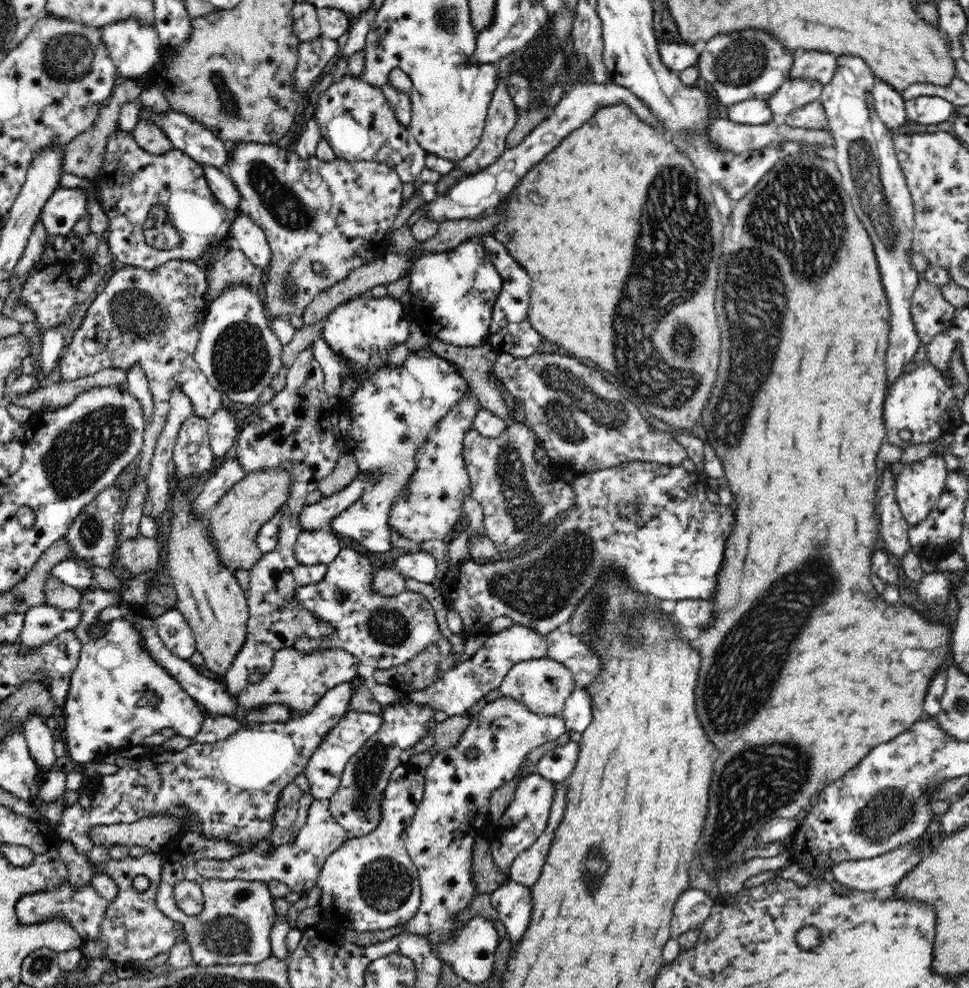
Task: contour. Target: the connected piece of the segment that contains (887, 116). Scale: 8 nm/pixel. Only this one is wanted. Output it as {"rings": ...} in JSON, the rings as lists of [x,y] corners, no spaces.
{"rings":[[[874,78],[872,96],[874,97],[876,113],[888,129],[900,128],[906,124],[905,100],[895,88]]]}

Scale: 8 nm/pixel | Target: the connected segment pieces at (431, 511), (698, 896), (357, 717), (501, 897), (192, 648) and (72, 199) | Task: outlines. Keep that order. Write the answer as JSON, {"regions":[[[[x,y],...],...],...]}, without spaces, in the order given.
{"regions":[[[[475,396],[462,397],[438,422],[428,440],[417,450],[416,468],[408,483],[407,493],[391,506],[389,529],[414,542],[447,540],[460,519],[464,497],[471,494],[469,474],[463,459],[463,440],[472,429],[474,415],[480,406]]],[[[688,888],[676,901],[670,922],[671,938],[697,929],[710,916],[714,900],[702,889]]],[[[347,710],[339,724],[326,736],[324,743],[314,752],[312,759],[304,770],[310,783],[310,794],[314,800],[328,801],[338,791],[341,776],[352,756],[355,756],[373,735],[376,735],[383,724],[381,715],[370,712]]],[[[511,878],[502,881],[491,893],[492,906],[498,912],[498,920],[507,929],[512,944],[516,944],[524,936],[533,911],[531,887],[514,882]]],[[[177,608],[167,610],[157,616],[155,621],[158,636],[172,654],[188,660],[196,652],[195,634]]],[[[60,187],[45,202],[40,214],[48,235],[65,235],[73,230],[80,216],[86,214],[88,196],[84,188]]]]}

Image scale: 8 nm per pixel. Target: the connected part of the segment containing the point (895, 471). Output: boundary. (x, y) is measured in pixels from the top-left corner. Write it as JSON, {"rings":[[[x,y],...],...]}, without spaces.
{"rings":[[[944,452],[937,453],[924,460],[904,464],[896,461],[891,464],[893,480],[895,480],[895,497],[898,506],[909,525],[915,525],[924,522],[928,514],[932,512],[933,506],[936,506],[937,500],[943,491],[948,470],[944,461]]]}

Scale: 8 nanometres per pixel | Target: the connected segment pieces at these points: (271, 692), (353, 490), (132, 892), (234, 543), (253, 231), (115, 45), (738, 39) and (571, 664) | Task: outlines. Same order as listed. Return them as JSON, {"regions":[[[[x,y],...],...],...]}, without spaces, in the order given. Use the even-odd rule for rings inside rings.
{"regions":[[[[294,647],[278,649],[274,655],[273,667],[264,674],[263,679],[257,683],[246,685],[246,688],[239,692],[236,698],[237,709],[232,717],[242,726],[250,726],[246,718],[250,714],[250,710],[258,710],[258,708],[262,708],[266,704],[285,704],[285,706],[293,710],[293,716],[298,719],[306,714],[308,710],[312,710],[312,706],[329,690],[339,684],[353,680],[358,675],[358,664],[360,664],[360,661],[357,656],[341,648],[328,648],[328,650],[320,650],[320,652],[310,652],[310,654],[304,654]]],[[[380,471],[373,473],[359,473],[350,481],[348,486],[342,490],[336,491],[327,497],[322,497],[317,503],[306,504],[300,510],[299,524],[303,531],[322,530],[329,532],[332,520],[338,516],[347,507],[352,506],[356,500],[362,498],[362,494],[380,480]]],[[[147,852],[142,858],[127,858],[110,860],[99,870],[112,877],[112,882],[118,885],[118,894],[109,901],[106,916],[102,920],[98,941],[104,943],[104,957],[112,961],[114,970],[133,967],[137,960],[148,960],[161,952],[169,952],[178,940],[178,929],[174,920],[168,918],[156,902],[160,878],[162,876],[163,861],[157,853]],[[143,874],[151,882],[149,888],[139,892],[134,888],[132,880]]],[[[270,468],[250,472],[226,490],[211,509],[209,516],[209,535],[221,563],[226,568],[250,570],[263,557],[256,542],[257,532],[280,512],[280,507],[287,501],[290,487],[291,476],[285,468]]],[[[238,209],[232,217],[231,246],[242,250],[246,257],[266,276],[270,262],[272,262],[272,254],[264,231],[242,209]]],[[[128,18],[120,22],[110,22],[100,29],[103,42],[107,46],[108,57],[114,61],[121,76],[134,81],[158,66],[163,45],[154,24],[141,24],[137,18]]],[[[734,32],[712,38],[698,56],[697,67],[699,77],[712,86],[716,98],[730,106],[752,98],[770,98],[789,79],[793,60],[794,52],[784,52],[778,40],[766,32]]],[[[567,626],[547,634],[547,656],[563,664],[572,672],[576,688],[586,689],[602,670],[602,661],[590,643],[572,634]]]]}

